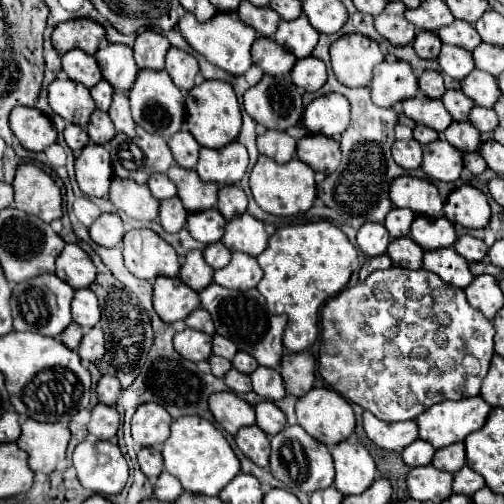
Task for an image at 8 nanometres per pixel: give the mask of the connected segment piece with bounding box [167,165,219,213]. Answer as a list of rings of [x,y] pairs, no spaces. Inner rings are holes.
[[[173,165],[167,175],[177,185],[177,195],[189,213],[215,207],[219,193],[217,183],[205,183],[193,169],[183,169],[179,165]]]

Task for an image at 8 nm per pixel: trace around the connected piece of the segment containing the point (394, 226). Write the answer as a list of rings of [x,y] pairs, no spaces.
[[[393,207],[393,209],[389,211],[389,215],[385,217],[385,227],[387,227],[387,231],[389,231],[391,237],[409,235],[409,227],[411,227],[413,219],[415,219],[415,213],[413,213],[413,211]]]

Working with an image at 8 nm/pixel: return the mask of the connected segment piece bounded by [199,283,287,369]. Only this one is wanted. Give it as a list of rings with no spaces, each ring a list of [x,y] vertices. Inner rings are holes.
[[[211,283],[209,287],[205,287],[199,293],[199,297],[201,297],[201,307],[211,313],[215,331],[219,335],[231,339],[241,351],[247,351],[249,355],[253,355],[259,365],[265,365],[271,369],[279,367],[281,355],[283,355],[281,337],[283,337],[287,319],[285,319],[285,315],[271,315],[267,311],[265,297],[261,297],[257,289],[249,289],[249,291],[241,293],[241,291],[225,289],[217,283]]]

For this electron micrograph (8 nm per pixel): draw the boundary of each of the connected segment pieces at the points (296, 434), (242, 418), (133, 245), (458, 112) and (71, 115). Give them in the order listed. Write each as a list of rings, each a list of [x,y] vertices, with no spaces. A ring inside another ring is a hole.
[[[285,427],[285,431],[277,433],[271,439],[271,473],[275,479],[279,479],[287,489],[291,491],[303,491],[313,493],[317,489],[325,489],[333,485],[333,459],[325,445],[315,441],[311,435],[303,431],[303,427]]]
[[[233,391],[213,393],[209,397],[209,409],[215,421],[231,435],[235,435],[241,427],[255,425],[255,407],[243,401]]]
[[[131,229],[123,237],[125,267],[139,279],[155,279],[159,275],[177,277],[179,257],[171,243],[151,229]]]
[[[449,89],[449,91],[445,91],[445,95],[441,97],[441,101],[447,107],[447,111],[451,113],[453,121],[467,121],[469,111],[473,107],[473,101],[463,91]]]
[[[55,79],[49,85],[49,105],[65,121],[75,123],[79,127],[85,127],[89,123],[89,117],[95,109],[95,101],[89,89],[71,79],[67,81]]]

